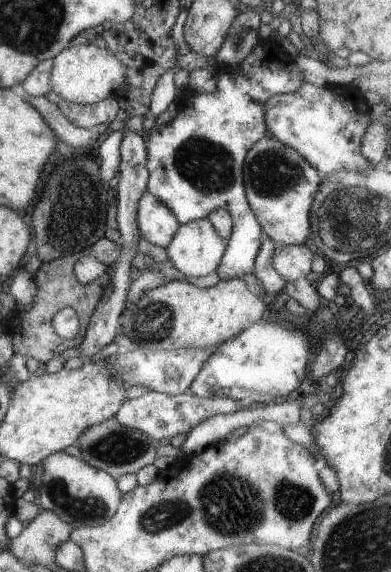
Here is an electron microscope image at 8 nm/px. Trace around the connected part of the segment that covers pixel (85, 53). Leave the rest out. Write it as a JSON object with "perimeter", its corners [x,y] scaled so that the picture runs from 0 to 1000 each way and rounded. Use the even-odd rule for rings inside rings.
{"perimeter":[[[194,79],[169,82],[130,103],[128,149],[153,173],[179,180],[240,182],[261,173],[289,168],[307,145],[317,142],[317,117],[312,110],[274,89],[269,82],[240,79]]]}

